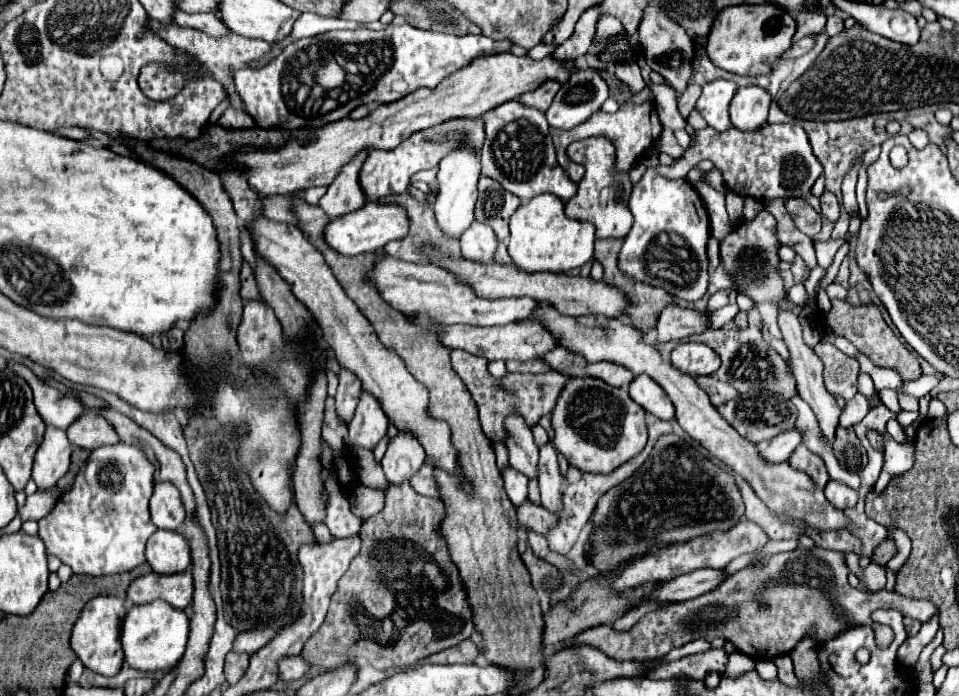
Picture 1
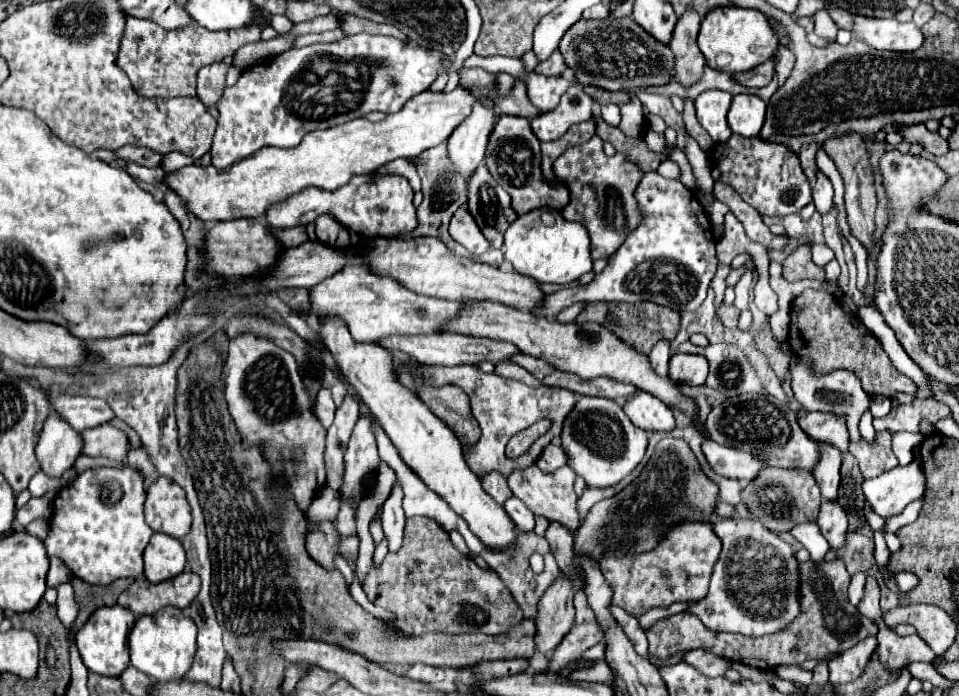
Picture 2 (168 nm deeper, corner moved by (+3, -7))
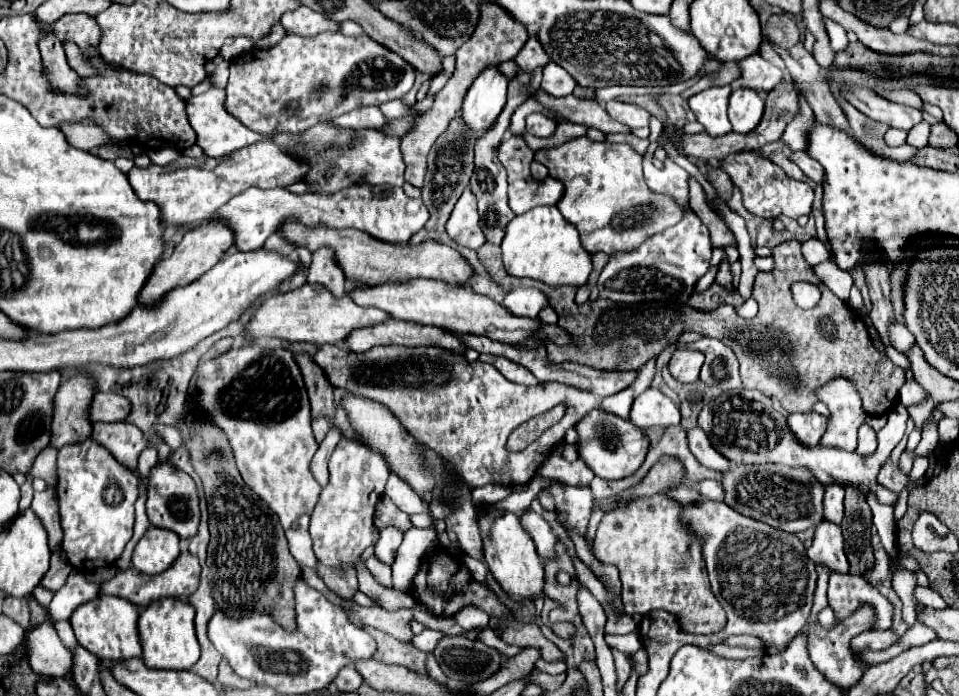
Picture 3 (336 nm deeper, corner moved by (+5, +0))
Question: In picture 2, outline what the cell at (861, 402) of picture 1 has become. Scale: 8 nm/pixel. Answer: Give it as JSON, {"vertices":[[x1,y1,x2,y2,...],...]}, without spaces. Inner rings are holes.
{"vertices":[[809,412,799,420,799,424,809,434,809,438,813,438,815,442,827,442,827,444,837,446,841,452,847,452,849,430,847,430,843,416]]}

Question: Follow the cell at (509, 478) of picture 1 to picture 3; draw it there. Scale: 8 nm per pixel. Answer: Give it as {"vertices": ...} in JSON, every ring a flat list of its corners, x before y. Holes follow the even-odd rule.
{"vertices":[[525,509,523,515,521,515,521,523,525,527,525,531,531,535,535,547,537,547,537,553,545,559,555,559,555,545,559,543,559,539,555,537,551,525,541,517,537,515,535,511,531,509]]}

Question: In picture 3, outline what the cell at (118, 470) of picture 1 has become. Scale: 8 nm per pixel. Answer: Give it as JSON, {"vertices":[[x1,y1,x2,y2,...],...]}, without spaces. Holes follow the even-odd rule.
{"vertices":[[93,439,63,447,57,455,57,469,57,499,63,527,61,547,69,563,79,571,93,571,115,563,133,537,139,477,117,463,117,459,105,447,93,443]]}

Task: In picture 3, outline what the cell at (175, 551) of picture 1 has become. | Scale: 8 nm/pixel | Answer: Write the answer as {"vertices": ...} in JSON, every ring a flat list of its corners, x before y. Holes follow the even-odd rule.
{"vertices":[[151,525,133,549,133,567,145,575,159,575,179,557,181,539,169,529]]}

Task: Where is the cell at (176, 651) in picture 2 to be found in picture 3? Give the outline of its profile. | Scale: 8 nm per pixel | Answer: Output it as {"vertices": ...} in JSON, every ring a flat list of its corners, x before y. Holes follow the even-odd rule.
{"vertices":[[157,599,145,611,141,611,139,635,145,665,151,669,191,669,201,655,193,619,195,611,183,599]]}

